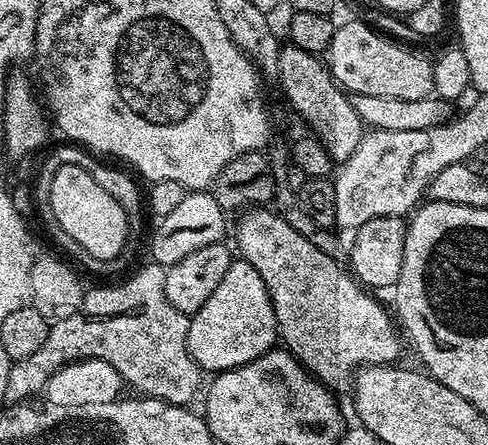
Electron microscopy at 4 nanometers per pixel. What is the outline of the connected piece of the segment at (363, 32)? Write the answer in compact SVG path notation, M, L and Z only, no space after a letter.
M339 22L325 52L327 70L348 95L393 97L394 100L421 100L432 97L432 59L378 34L363 22Z

